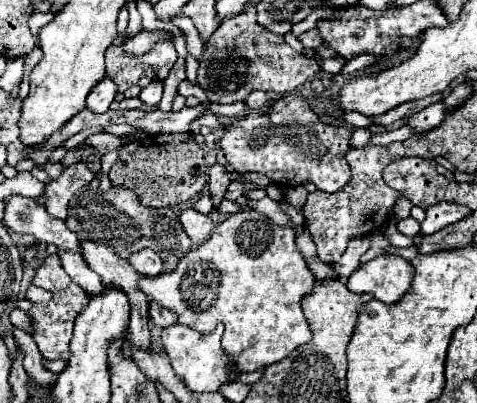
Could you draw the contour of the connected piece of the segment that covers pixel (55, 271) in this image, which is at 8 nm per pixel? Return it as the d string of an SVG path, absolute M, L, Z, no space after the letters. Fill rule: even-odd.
M49 255L43 263L43 267L39 267L33 283L41 289L47 289L53 299L47 305L33 305L33 309L29 309L29 319L33 325L33 341L37 343L41 355L45 359L63 359L67 361L71 357L69 353L69 339L73 333L73 321L75 317L85 309L85 305L89 303L89 295L75 283L71 281L71 277L65 273L65 269L61 267L61 261L57 255Z

